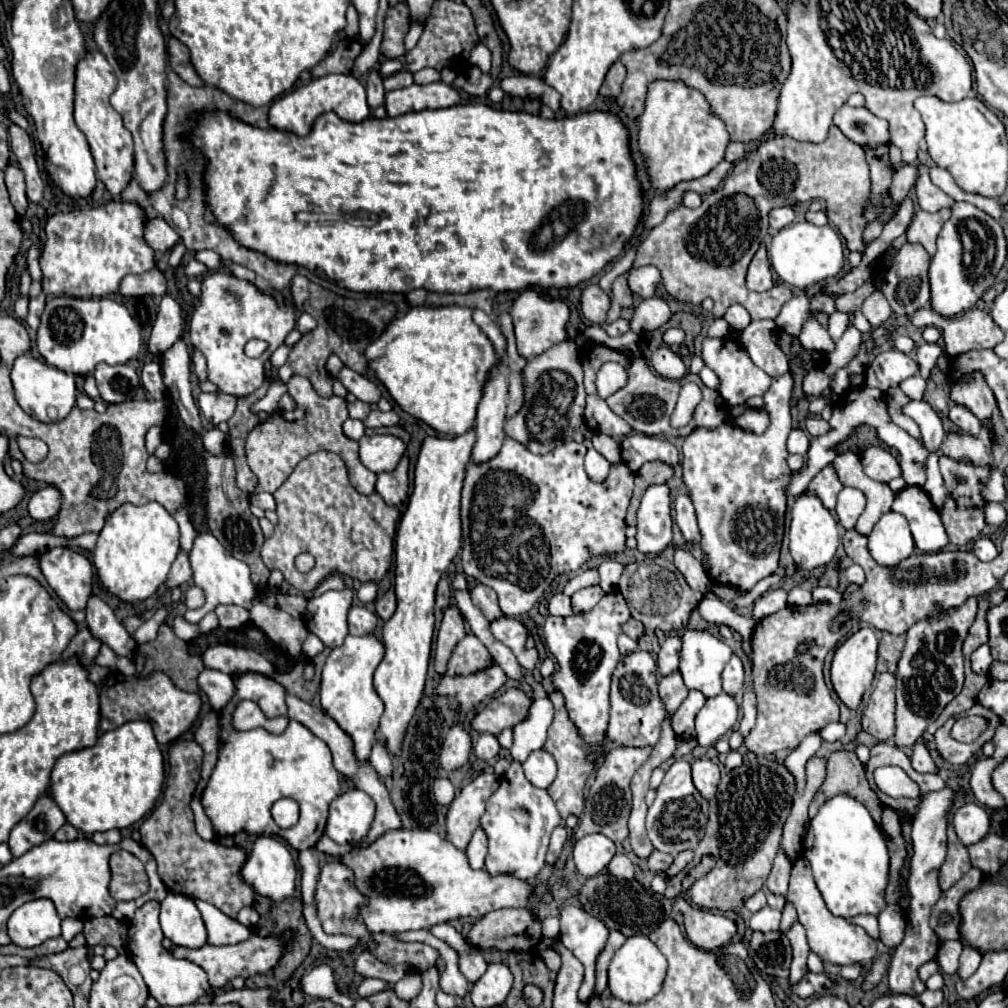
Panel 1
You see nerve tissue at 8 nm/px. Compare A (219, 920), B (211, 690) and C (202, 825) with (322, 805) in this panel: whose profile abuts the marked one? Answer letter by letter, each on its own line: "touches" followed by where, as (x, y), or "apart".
A: apart
B: touches (232, 696)
C: touches (208, 817)

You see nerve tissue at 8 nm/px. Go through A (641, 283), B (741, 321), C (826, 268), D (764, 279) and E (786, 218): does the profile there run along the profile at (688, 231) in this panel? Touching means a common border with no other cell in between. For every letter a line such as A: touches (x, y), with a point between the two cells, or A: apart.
A: touches (641, 265)
B: touches (740, 305)
C: touches (839, 233)
D: touches (747, 271)
E: touches (773, 209)

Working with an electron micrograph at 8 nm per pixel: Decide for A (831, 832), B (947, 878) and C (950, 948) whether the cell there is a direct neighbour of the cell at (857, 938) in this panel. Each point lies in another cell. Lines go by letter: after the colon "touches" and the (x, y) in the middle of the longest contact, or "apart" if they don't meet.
A: touches (819, 891)
B: apart
C: apart

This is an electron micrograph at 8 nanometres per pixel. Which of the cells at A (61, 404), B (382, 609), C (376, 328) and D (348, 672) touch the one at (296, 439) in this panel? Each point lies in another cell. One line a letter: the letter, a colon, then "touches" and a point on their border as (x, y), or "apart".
A: apart
B: apart
C: touches (310, 383)
D: apart

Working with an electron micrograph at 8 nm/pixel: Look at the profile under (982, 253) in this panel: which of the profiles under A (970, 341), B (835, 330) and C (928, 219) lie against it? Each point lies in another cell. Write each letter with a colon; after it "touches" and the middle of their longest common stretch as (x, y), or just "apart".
A: touches (967, 309)
B: apart
C: touches (940, 232)

